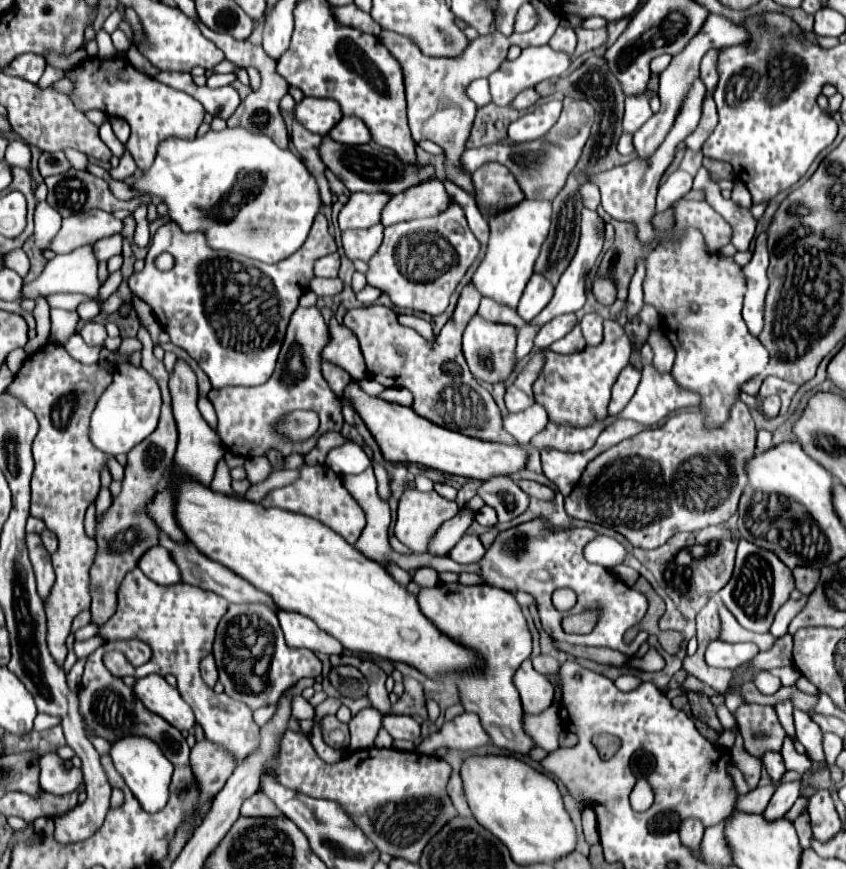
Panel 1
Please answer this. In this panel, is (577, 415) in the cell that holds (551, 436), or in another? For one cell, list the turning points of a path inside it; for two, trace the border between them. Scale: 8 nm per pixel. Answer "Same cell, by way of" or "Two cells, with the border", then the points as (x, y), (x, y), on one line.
Two cells, with the border (549, 422), (558, 425), (570, 426), (573, 428), (586, 428), (592, 426), (595, 422), (601, 422), (601, 420), (606, 420), (609, 416)

